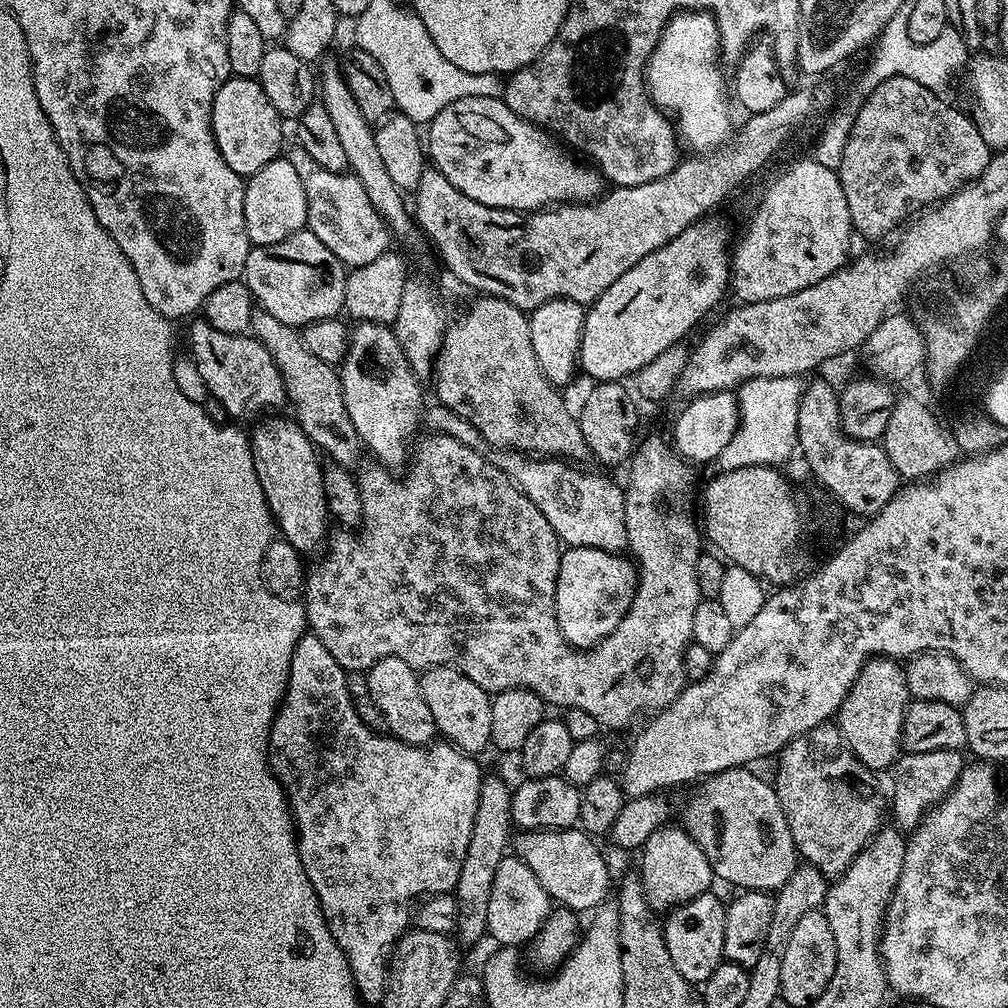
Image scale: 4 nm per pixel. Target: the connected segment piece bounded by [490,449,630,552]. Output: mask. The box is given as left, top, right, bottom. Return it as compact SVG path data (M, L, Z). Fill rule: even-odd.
M512 449L491 455L496 468L502 469L519 486L556 532L561 543L569 547L623 551L630 540L630 520L625 489L606 476L586 472L580 466L555 457L537 458Z

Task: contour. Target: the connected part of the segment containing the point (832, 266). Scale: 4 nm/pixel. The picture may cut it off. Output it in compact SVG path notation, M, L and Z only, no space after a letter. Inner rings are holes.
M814 158L800 160L769 182L768 189L761 194L760 201L740 236L740 241L737 244L735 241L730 252L731 295L736 295L737 301L753 304L806 290L806 286L822 282L822 278L834 274L849 263L848 247L852 244L852 236L854 237L854 229L850 206L846 206L846 194L842 194L839 171L822 166Z

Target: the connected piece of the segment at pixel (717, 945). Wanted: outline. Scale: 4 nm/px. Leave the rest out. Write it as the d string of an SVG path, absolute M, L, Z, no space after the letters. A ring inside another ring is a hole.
M711 891L695 896L692 900L678 904L663 917L662 927L666 950L670 950L670 962L694 986L702 986L710 974L724 960L722 934L726 930L725 901L712 896Z

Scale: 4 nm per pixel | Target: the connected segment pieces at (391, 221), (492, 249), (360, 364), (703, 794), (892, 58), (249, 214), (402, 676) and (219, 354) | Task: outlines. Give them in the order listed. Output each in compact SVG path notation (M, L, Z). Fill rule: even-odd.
M325 59L318 68L318 100L326 106L326 114L334 122L338 133L338 139L346 153L346 162L353 176L362 182L370 202L374 202L374 210L380 212L380 217L388 224L393 233L400 236L407 234L414 228L414 220L410 215L410 208L404 205L405 193L398 186L394 186L390 174L386 174L386 166L382 166L382 158L378 155L376 134L373 125L362 118L362 110L358 110L358 102L354 102L354 94L350 94L350 86L344 81L344 73L341 72L339 63L334 59ZM324 64L324 65L323 65Z
M808 82L805 88L793 87L782 98L782 102L778 102L778 106L774 106L771 110L751 113L751 115L747 117L748 121L746 121L741 128L739 125L739 127L729 135L723 146L713 148L711 152L689 155L689 160L688 157L681 159L680 163L676 165L676 168L670 170L670 174L666 174L654 182L642 182L642 186L626 186L625 188L613 187L611 190L605 191L599 198L587 202L565 202L542 208L535 212L515 212L509 208L482 206L482 202L474 202L474 198L466 198L466 194L462 194L462 190L458 190L458 186L454 186L454 182L450 182L450 178L446 178L442 175L437 168L426 166L422 170L422 179L419 180L414 193L414 199L416 199L416 208L414 204L415 223L418 225L418 228L421 228L421 230L428 235L428 240L436 247L436 252L440 255L441 262L444 263L458 279L469 284L472 288L477 288L475 290L477 293L502 298L506 302L518 306L523 312L529 314L531 314L539 304L545 304L551 300L556 300L559 296L567 296L569 300L573 300L585 306L591 306L603 292L610 290L610 286L614 286L614 282L618 282L618 278L622 278L622 274L626 274L626 270L630 270L630 266L638 266L638 262L642 262L642 258L646 258L646 254L654 254L654 250L666 246L666 242L678 238L678 234L682 234L682 230L686 230L691 224L695 224L697 220L707 217L709 213L711 213L708 211L710 211L711 208L718 207L719 204L731 194L734 188L740 187L750 176L754 175L763 164L770 163L772 155L791 138L792 131L794 131L799 124L804 124L811 116L816 116L819 112L826 111L827 108L831 106L832 99L835 98L836 94L830 85L820 83L824 82Z
M357 323L355 327L351 329L348 349L338 365L342 398L346 398L346 414L350 414L354 430L358 430L361 445L367 451L369 448L380 459L377 461L383 467L396 470L400 463L403 465L409 459L410 445L413 443L412 435L415 434L416 427L421 427L422 417L425 415L426 399L424 400L424 392L420 389L422 380L414 374L414 370L410 370L406 354L402 354L402 346L398 346L398 338L394 338L389 325Z
M747 767L718 772L715 776L707 777L700 786L684 808L682 827L690 834L690 838L694 838L702 854L706 854L713 877L717 881L725 880L728 884L737 884L737 889L740 890L771 893L781 888L796 868L798 853L788 829L786 814L782 814L782 806L776 797L775 787L769 781L767 784L762 777L755 776Z
M900 11L890 18L880 32L876 43L873 45L873 48L875 48L870 62L856 84L855 101L864 100L882 82L892 77L912 78L936 92L953 76L960 66L965 67L967 65L970 58L970 49L954 26L942 30L933 42L916 45L911 41L910 34L906 31L908 21L908 12Z
M287 158L266 162L262 170L247 177L244 186L244 221L246 234L253 245L282 242L282 238L290 238L290 234L305 231L308 222L306 190L302 190L298 173Z
M391 656L382 658L373 668L368 669L366 675L370 698L374 698L374 706L382 710L382 718L386 718L386 726L391 735L403 744L421 746L427 746L437 739L434 714L430 714L430 706L426 706L426 698L422 698L417 669L402 662L402 658Z
M203 318L193 319L192 322L188 328L188 340L192 343L196 372L205 390L213 396L211 399L220 404L233 421L244 422L240 420L247 416L259 417L271 413L279 409L276 407L280 403L285 403L284 379L274 358L270 358L270 350L266 350L262 342L258 342L251 334L222 334L222 330L214 330L214 326L210 326L210 322Z

